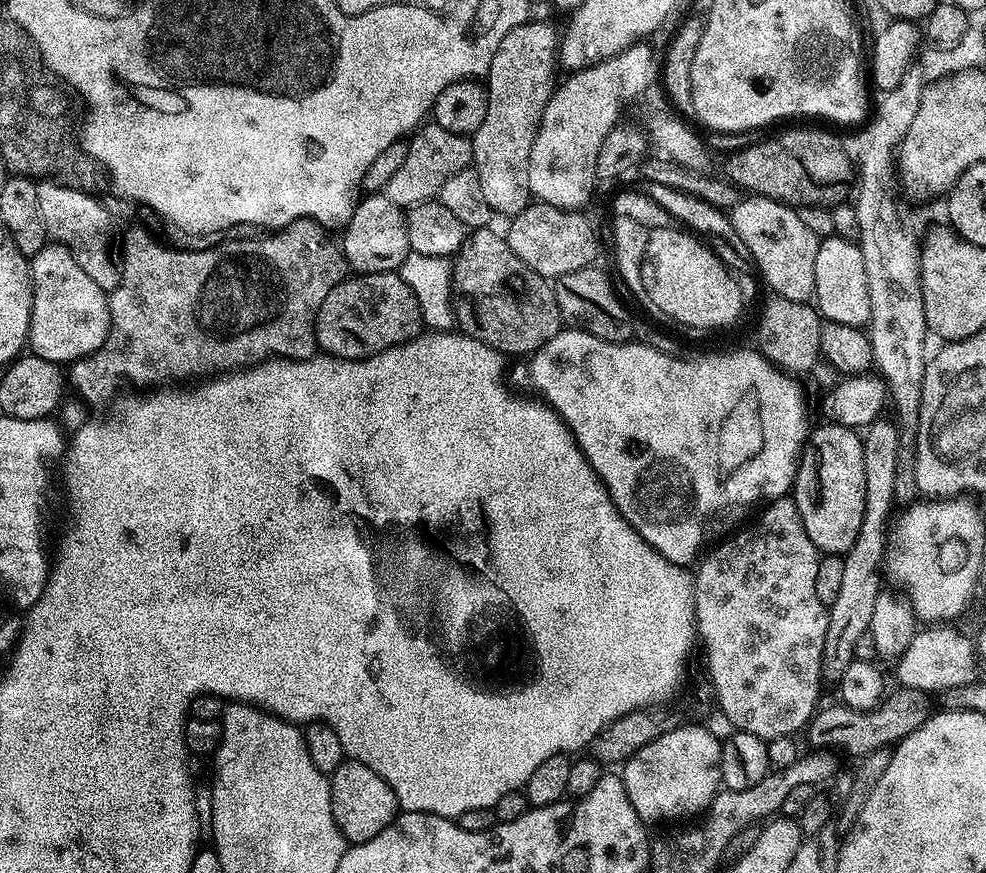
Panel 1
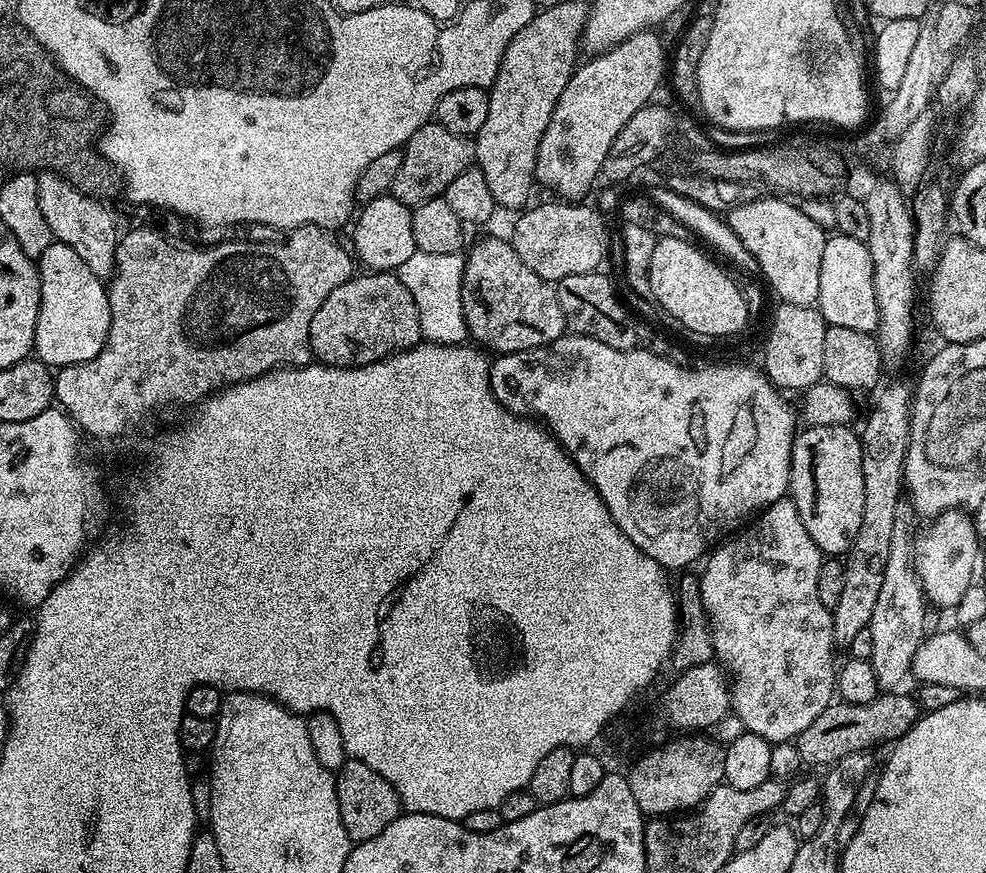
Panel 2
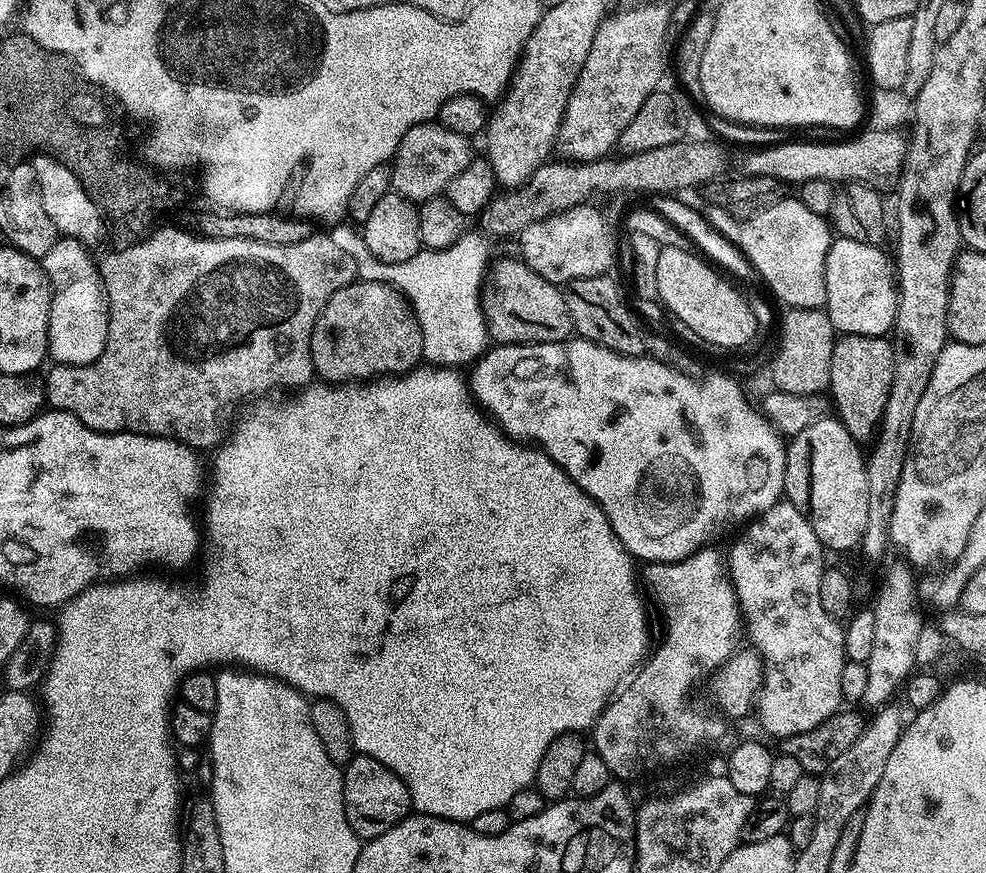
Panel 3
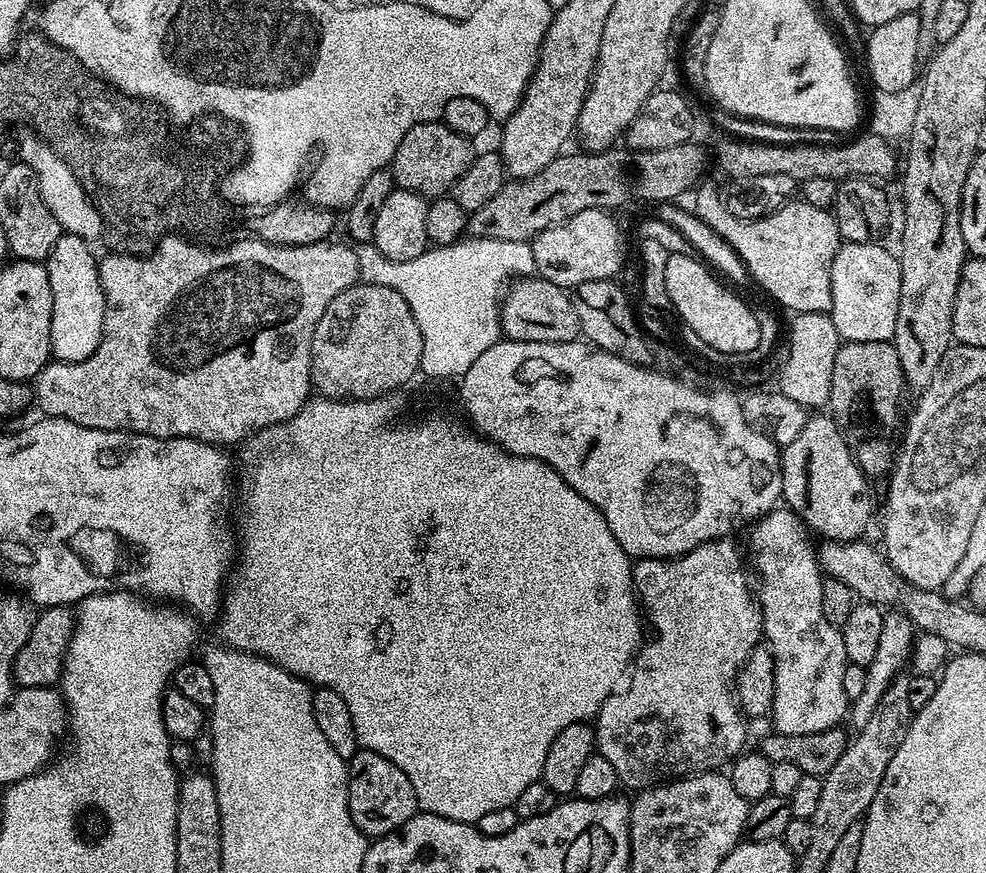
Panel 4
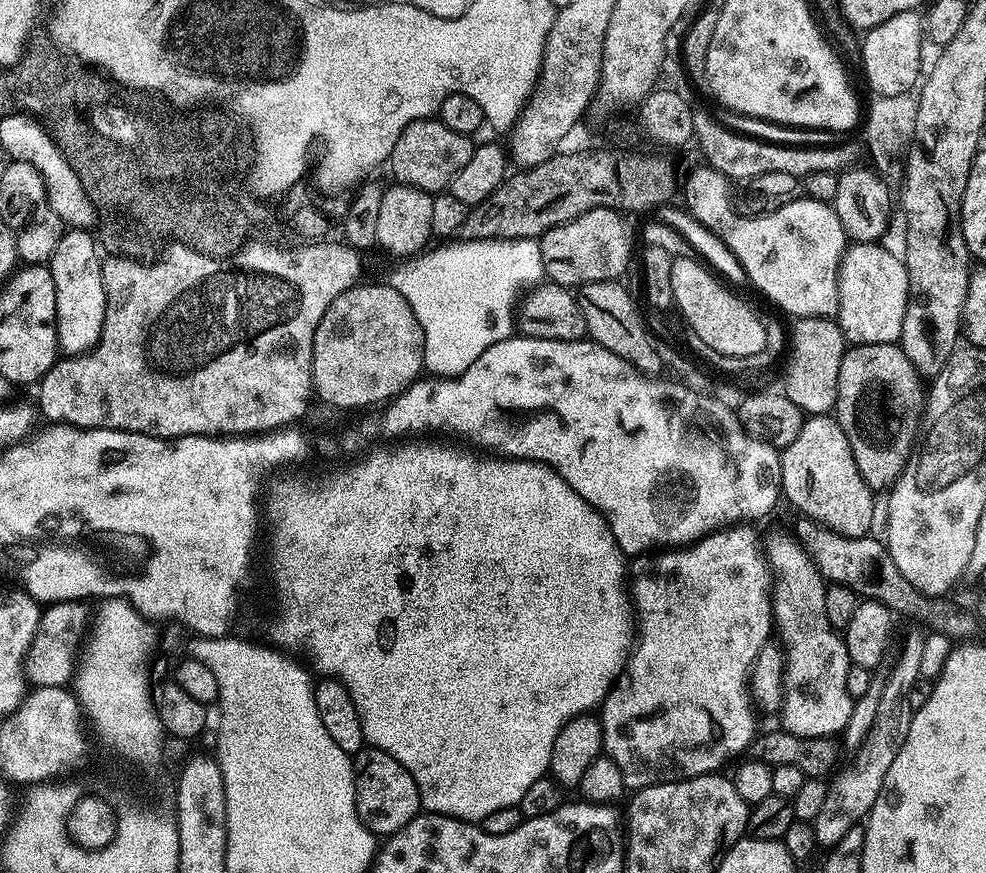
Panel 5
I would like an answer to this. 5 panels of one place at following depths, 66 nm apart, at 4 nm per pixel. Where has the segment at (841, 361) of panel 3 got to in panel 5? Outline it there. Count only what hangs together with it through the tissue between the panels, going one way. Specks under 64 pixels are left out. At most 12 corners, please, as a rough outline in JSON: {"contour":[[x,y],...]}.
{"contour":[[899,343],[845,347],[834,415],[868,488],[922,432],[925,381]]}

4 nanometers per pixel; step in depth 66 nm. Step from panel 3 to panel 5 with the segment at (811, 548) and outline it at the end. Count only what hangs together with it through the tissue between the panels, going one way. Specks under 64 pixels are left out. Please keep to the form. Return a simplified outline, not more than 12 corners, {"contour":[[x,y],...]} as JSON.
{"contour":[[795,535],[767,541],[788,657],[783,731],[850,722],[850,661]]}

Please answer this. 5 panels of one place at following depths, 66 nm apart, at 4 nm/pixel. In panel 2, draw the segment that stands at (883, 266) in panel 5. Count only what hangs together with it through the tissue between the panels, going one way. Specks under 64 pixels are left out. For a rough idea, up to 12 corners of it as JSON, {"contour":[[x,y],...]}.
{"contour":[[825,239],[815,307],[825,324],[877,331],[865,241]]}

